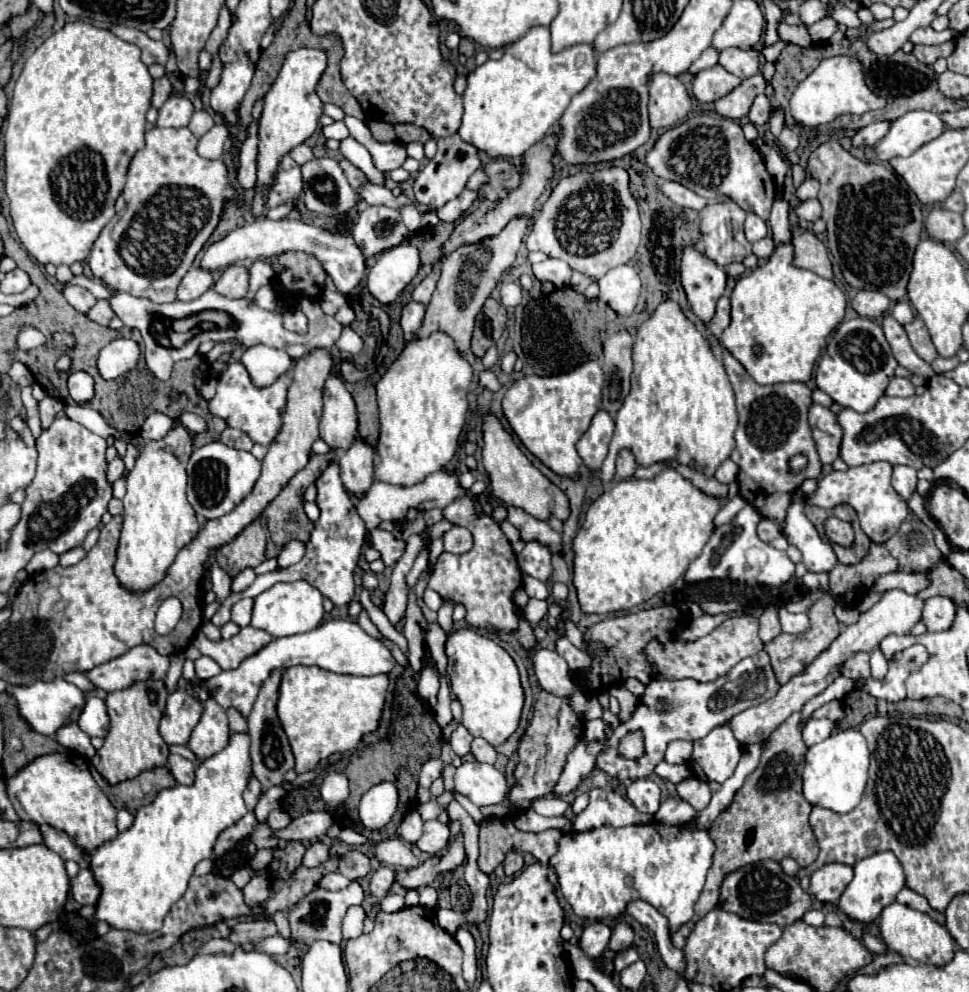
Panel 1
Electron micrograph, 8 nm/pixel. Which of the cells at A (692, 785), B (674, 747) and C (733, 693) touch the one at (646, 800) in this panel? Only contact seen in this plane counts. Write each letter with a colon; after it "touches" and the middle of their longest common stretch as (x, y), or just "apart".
A: apart
B: apart
C: touches (639, 777)

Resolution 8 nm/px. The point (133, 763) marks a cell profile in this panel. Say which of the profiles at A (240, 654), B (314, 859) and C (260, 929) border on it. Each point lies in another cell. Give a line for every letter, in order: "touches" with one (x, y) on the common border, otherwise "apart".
A: apart
B: apart
C: apart

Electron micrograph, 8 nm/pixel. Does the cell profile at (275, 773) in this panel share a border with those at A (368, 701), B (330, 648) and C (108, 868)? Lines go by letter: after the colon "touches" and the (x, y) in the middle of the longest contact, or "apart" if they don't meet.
A: touches (281, 722)
B: touches (260, 687)
C: touches (249, 753)

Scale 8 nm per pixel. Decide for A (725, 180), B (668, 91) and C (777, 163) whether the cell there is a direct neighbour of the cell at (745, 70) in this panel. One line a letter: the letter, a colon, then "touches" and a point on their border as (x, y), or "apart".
A: apart
B: apart
C: apart

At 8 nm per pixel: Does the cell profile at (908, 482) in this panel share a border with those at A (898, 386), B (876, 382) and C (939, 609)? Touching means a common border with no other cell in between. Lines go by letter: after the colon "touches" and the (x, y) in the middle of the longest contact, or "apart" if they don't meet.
A: apart
B: apart
C: apart

